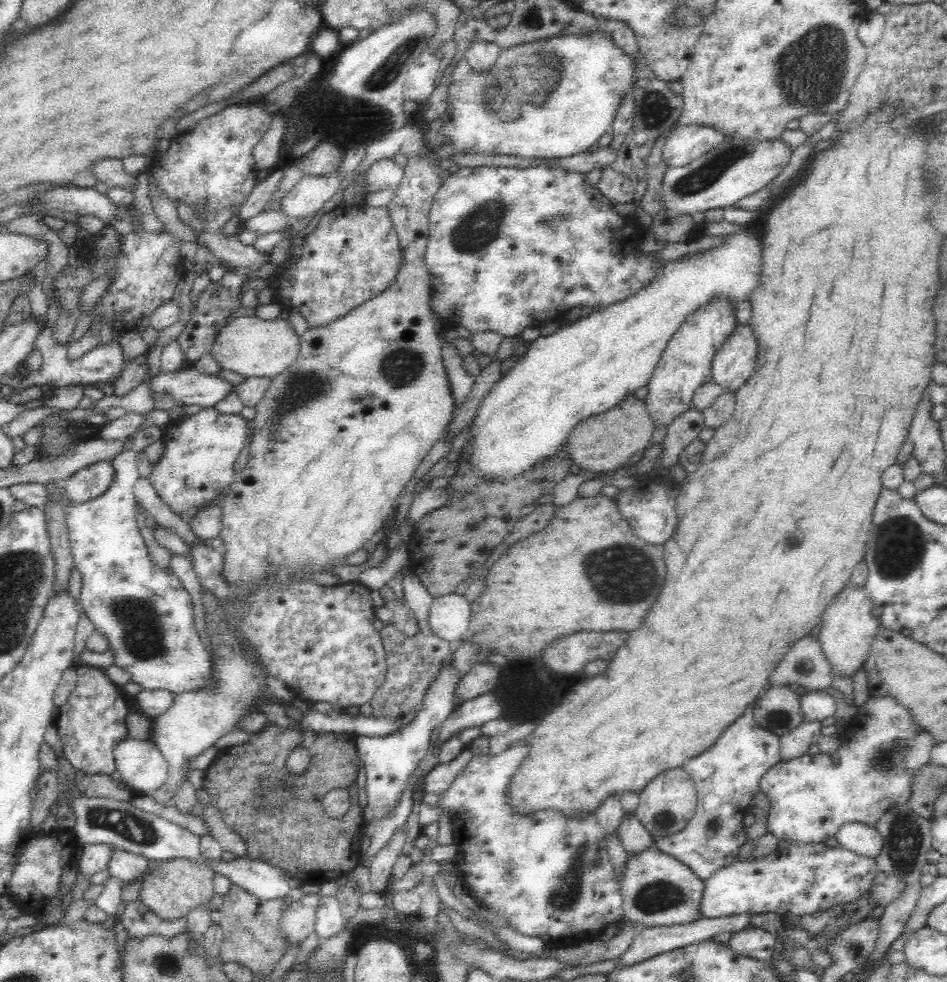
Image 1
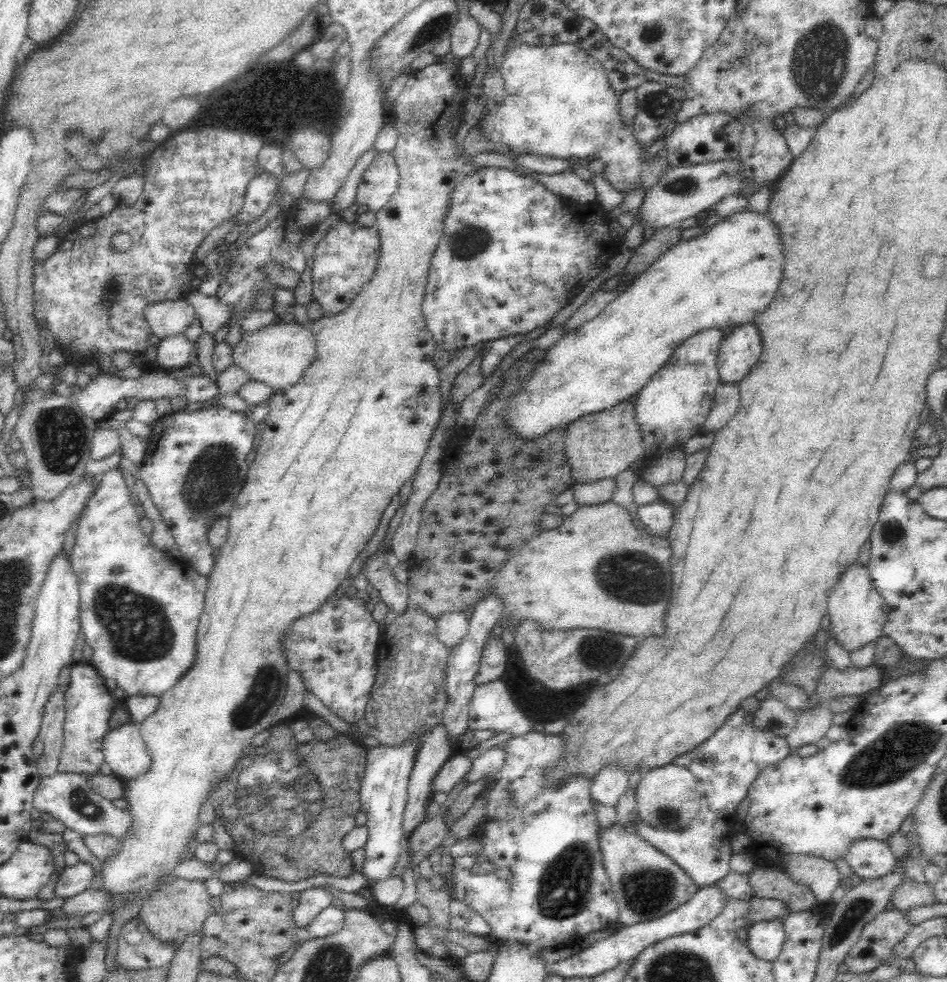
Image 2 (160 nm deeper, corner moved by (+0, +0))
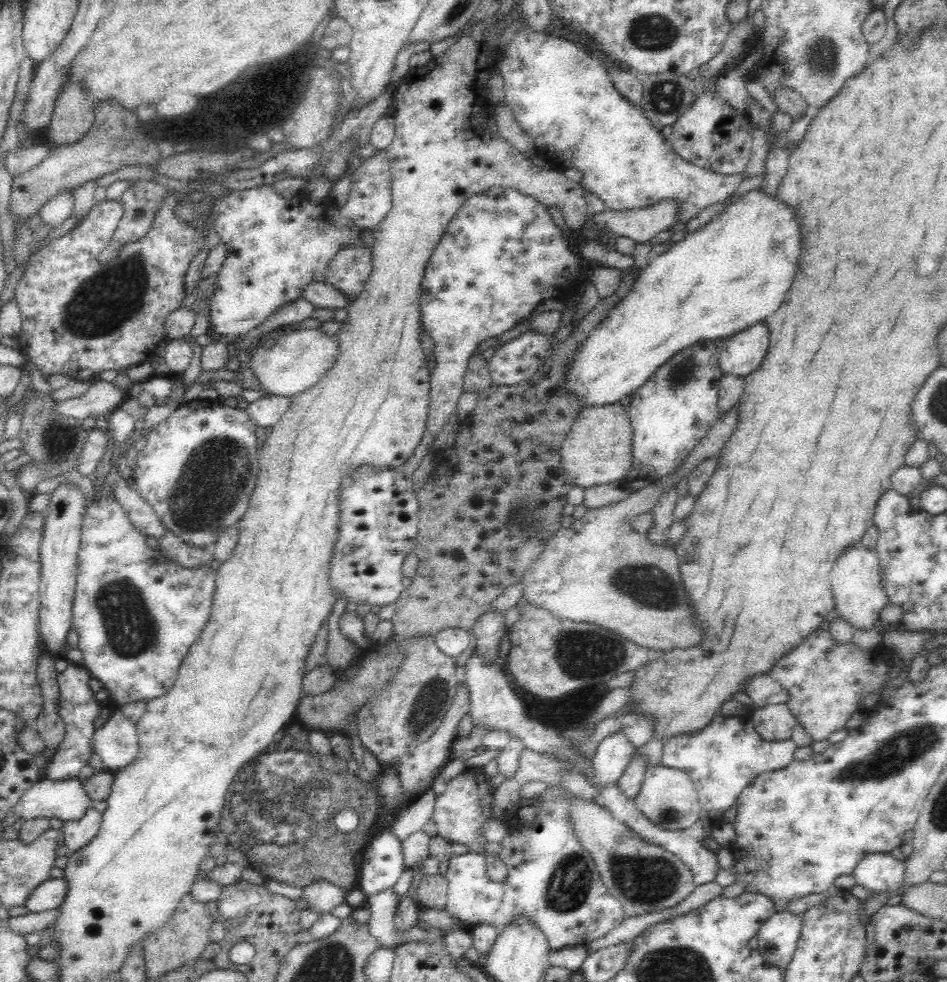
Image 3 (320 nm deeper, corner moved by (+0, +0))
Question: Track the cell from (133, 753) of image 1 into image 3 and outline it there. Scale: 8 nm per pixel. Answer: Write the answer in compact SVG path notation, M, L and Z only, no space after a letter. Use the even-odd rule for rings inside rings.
M118 708L110 712L108 720L96 729L93 745L101 757L105 770L125 768L138 753L135 723L130 722Z

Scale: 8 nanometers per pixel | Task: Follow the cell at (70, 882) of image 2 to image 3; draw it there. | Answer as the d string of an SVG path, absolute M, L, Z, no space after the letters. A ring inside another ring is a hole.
M64 877L50 878L34 888L22 905L28 913L56 909L62 902L66 890L68 890L68 883Z

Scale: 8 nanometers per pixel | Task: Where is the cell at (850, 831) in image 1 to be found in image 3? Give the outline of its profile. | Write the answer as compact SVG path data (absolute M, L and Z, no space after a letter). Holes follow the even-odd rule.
M868 853L853 872L857 884L871 893L890 893L899 901L909 887L905 884L905 861L893 858L890 853Z

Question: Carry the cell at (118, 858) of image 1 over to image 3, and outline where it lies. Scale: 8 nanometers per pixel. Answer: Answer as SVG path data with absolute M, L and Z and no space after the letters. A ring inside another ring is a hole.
M88 806L82 818L78 820L62 820L60 832L62 843L68 847L69 852L83 848L98 832L102 813Z

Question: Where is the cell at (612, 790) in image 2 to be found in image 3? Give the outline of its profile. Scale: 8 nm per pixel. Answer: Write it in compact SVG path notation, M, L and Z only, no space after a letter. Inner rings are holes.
M621 730L608 734L591 758L599 784L614 784L637 750Z

